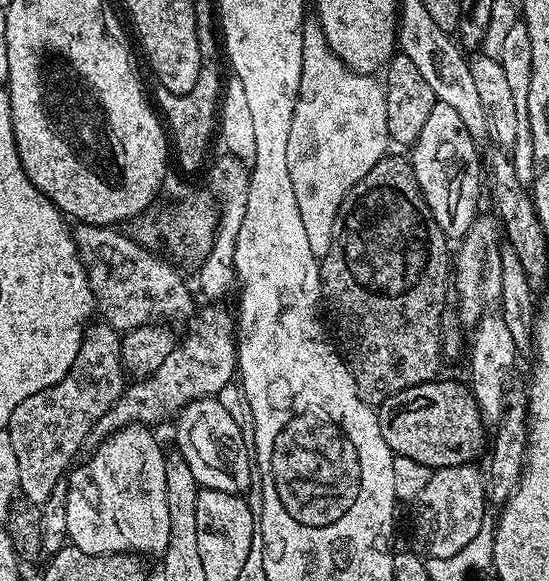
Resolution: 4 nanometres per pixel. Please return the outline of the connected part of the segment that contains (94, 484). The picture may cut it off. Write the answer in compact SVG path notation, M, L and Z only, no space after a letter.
M134 425L119 429L98 447L92 448L86 463L78 462L67 475L67 539L88 555L114 555L120 551L142 557L165 554L171 537L171 516L167 513L166 452L161 451L150 428Z

